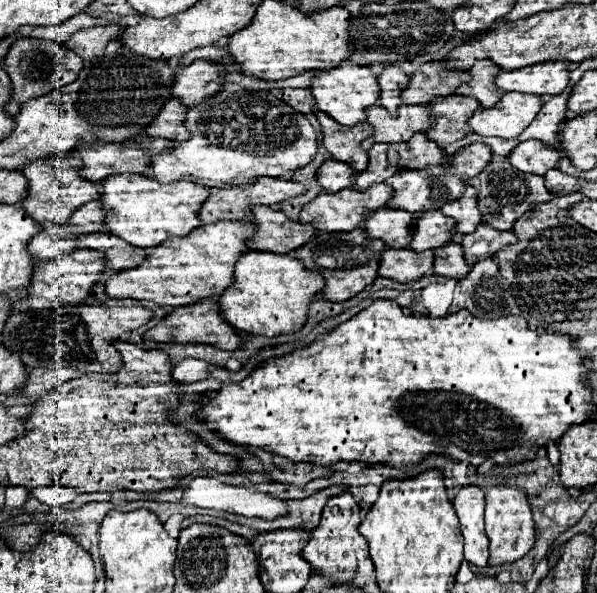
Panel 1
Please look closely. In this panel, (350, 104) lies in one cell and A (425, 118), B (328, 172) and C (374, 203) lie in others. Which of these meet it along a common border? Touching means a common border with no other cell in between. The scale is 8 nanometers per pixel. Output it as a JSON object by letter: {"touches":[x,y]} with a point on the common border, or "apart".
{"A":{"touches":[368,108]},"B":"apart","C":"apart"}

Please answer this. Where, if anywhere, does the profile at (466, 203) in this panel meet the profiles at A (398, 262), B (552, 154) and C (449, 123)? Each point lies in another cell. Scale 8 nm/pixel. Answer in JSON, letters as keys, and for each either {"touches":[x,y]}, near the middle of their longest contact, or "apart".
{"A":"apart","B":"apart","C":"apart"}

